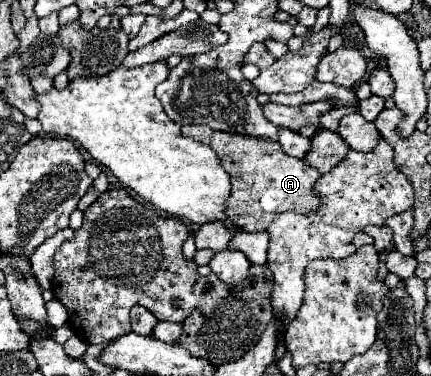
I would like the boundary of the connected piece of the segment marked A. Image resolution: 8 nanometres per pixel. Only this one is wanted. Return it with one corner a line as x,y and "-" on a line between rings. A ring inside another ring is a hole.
182,126
182,134
210,146
222,160
224,170
232,176
232,196
228,212
238,228
246,232
262,232
266,230
266,224
280,212
310,212
318,208
320,200
318,196
314,196
312,186
320,178
320,174
314,172
314,168
310,168
306,162
284,154
278,142
218,132
210,126

